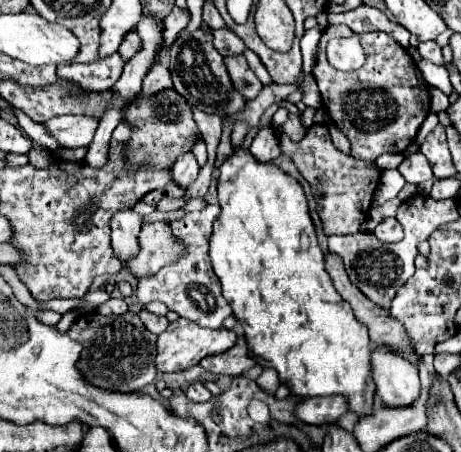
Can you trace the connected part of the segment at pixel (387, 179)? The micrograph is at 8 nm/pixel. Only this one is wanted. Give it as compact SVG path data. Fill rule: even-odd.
M393 169L393 171L383 171L381 181L379 181L379 187L377 187L377 191L375 191L375 199L373 199L375 205L381 205L381 203L397 197L397 193L405 187L405 183L407 183L407 181L399 175L397 169Z

